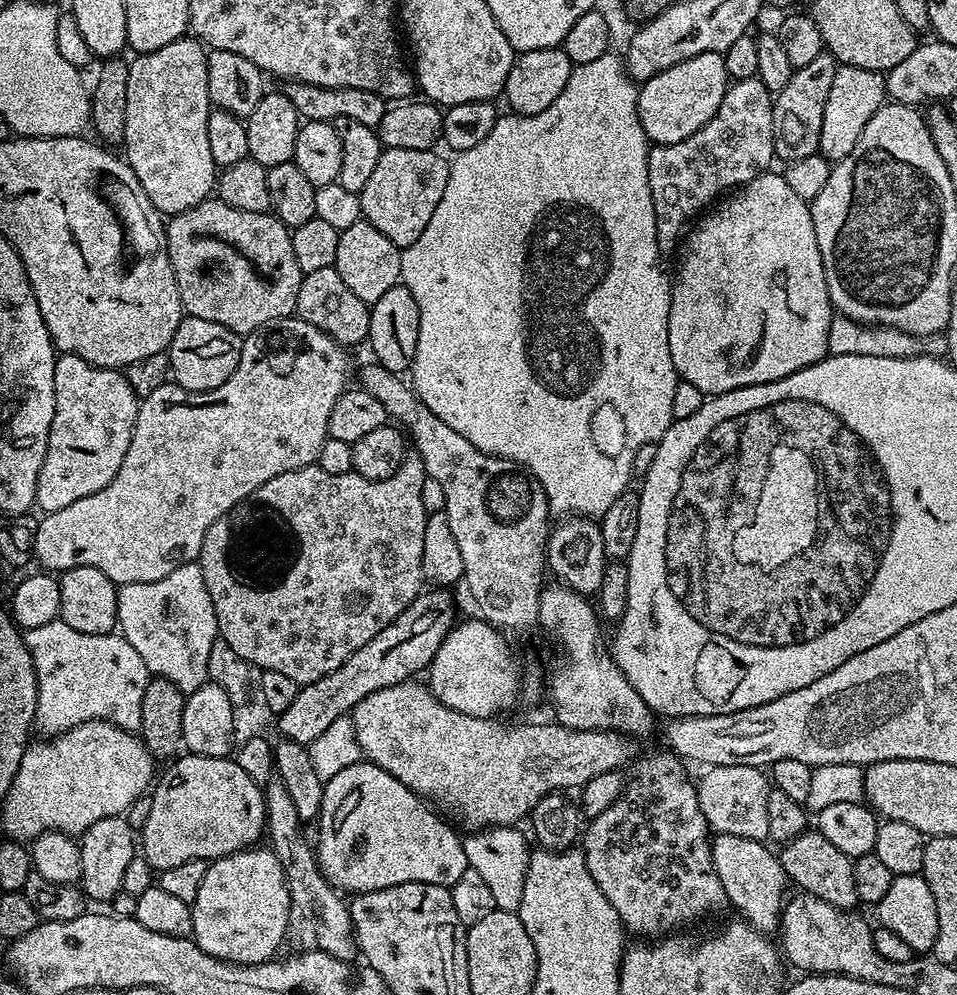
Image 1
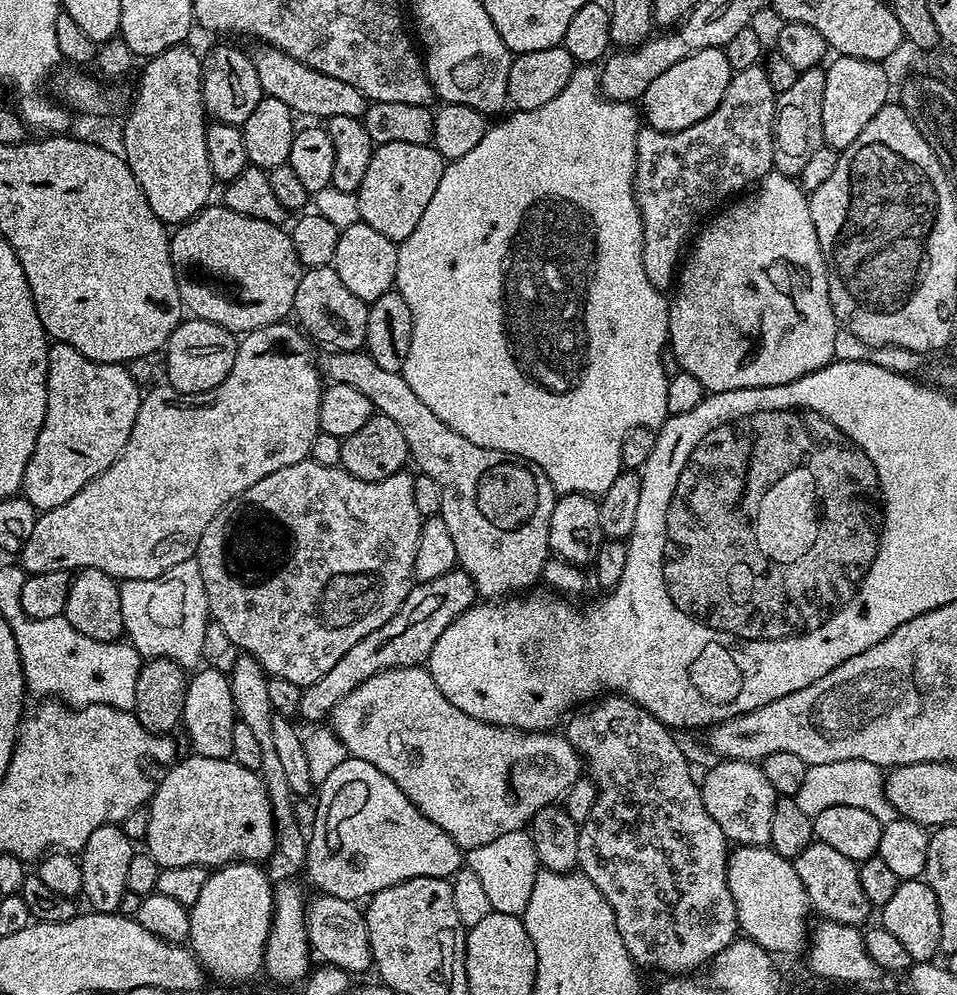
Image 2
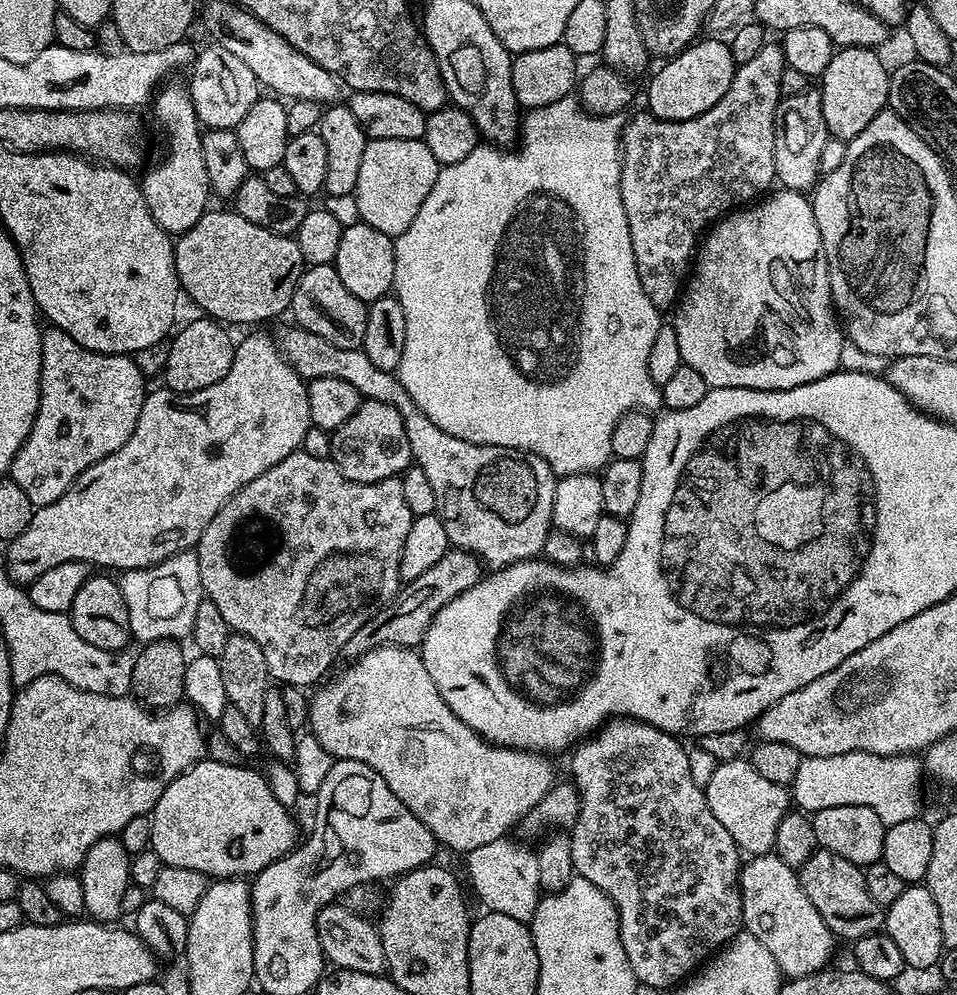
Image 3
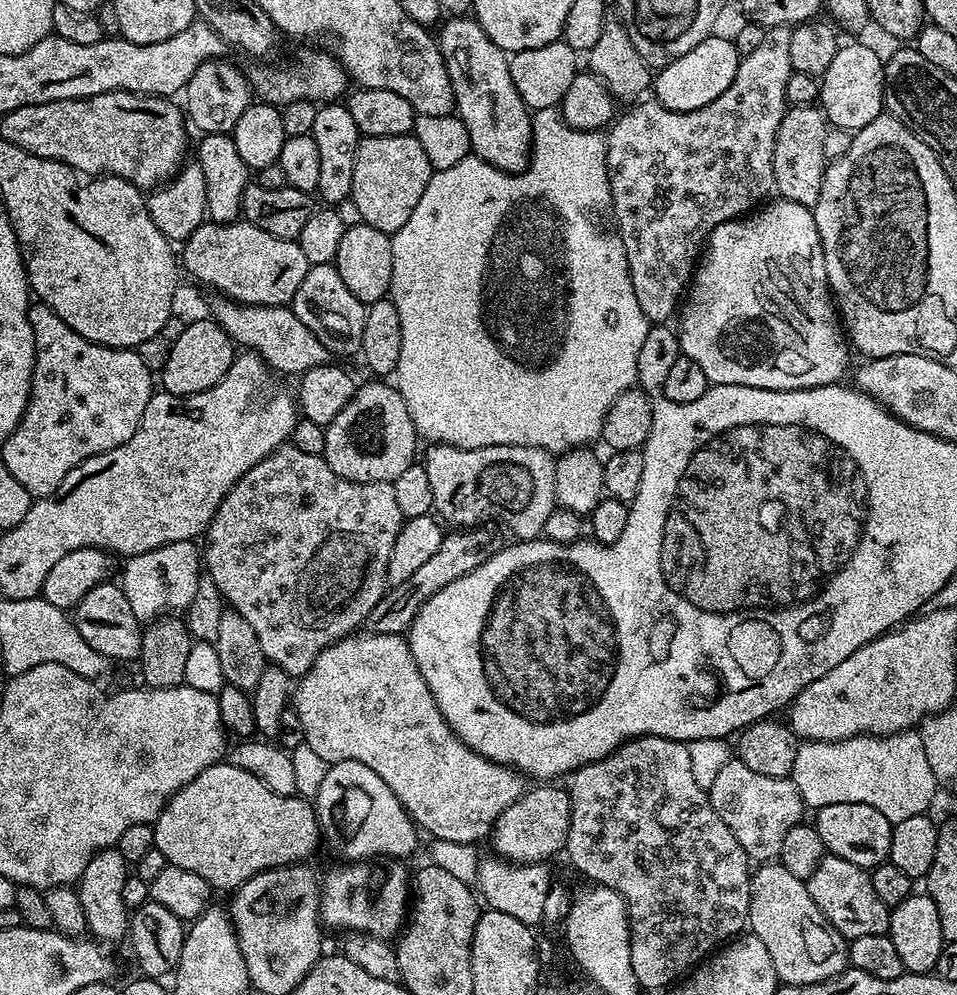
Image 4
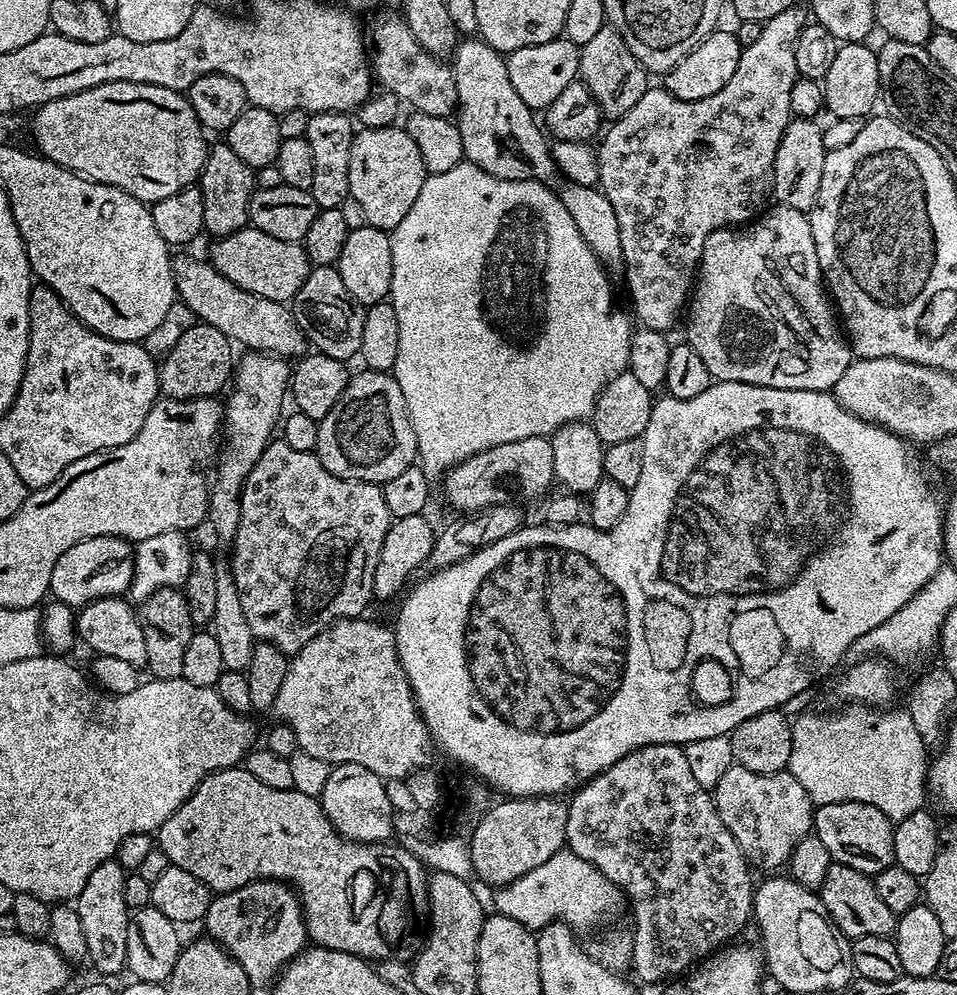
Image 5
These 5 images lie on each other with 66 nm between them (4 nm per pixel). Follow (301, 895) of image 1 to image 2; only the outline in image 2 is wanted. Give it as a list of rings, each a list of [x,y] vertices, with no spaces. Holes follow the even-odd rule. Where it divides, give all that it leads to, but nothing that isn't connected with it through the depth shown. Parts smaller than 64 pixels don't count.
[[[247,654],[237,655],[232,671],[227,673],[230,682],[230,694],[234,698],[236,707],[235,715],[239,723],[250,726],[258,746],[262,746],[262,766],[259,776],[267,791],[268,801],[271,802],[272,820],[275,822],[276,844],[278,856],[281,856],[288,864],[303,865],[308,853],[307,833],[300,830],[296,816],[296,797],[290,790],[290,784],[286,779],[286,773],[275,751],[274,730],[272,729],[272,717],[274,715],[270,706],[270,690],[268,689],[269,677],[262,665],[254,657]],[[316,894],[307,901],[304,917],[308,931],[308,946],[321,956],[325,965],[355,974],[373,967],[372,952],[368,948],[368,931],[363,911],[353,901]]]

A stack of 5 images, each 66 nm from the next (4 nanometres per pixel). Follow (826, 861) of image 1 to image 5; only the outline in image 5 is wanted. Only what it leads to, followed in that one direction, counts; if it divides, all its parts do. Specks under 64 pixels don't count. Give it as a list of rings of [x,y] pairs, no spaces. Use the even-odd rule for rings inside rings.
[[[832,863],[830,870],[826,870],[826,878],[820,883],[818,895],[824,907],[824,915],[843,936],[857,940],[867,936],[891,937],[895,933],[898,918],[882,902],[875,879],[851,866]]]

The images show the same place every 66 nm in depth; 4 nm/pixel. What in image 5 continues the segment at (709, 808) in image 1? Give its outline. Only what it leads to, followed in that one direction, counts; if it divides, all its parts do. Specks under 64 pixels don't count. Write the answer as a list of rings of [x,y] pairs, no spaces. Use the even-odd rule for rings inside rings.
[[[733,763],[732,767],[726,770],[726,774],[719,778],[714,789],[714,799],[718,818],[722,818],[726,830],[734,834],[734,842],[738,842],[749,865],[756,870],[759,868],[783,869],[788,859],[792,857],[794,846],[802,842],[802,838],[809,835],[814,828],[814,805],[810,794],[802,790],[798,778],[794,778],[787,770],[774,774],[758,774],[754,770],[746,770],[746,766]]]

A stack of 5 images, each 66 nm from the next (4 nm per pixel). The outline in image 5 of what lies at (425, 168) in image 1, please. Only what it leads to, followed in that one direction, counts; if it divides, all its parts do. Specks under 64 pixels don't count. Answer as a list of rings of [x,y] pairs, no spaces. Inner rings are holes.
[[[361,127],[352,138],[348,195],[361,204],[362,210],[366,210],[369,228],[396,228],[398,222],[406,218],[410,206],[414,206],[418,193],[422,191],[422,182],[429,175],[414,138],[410,138],[403,127],[398,127]]]

